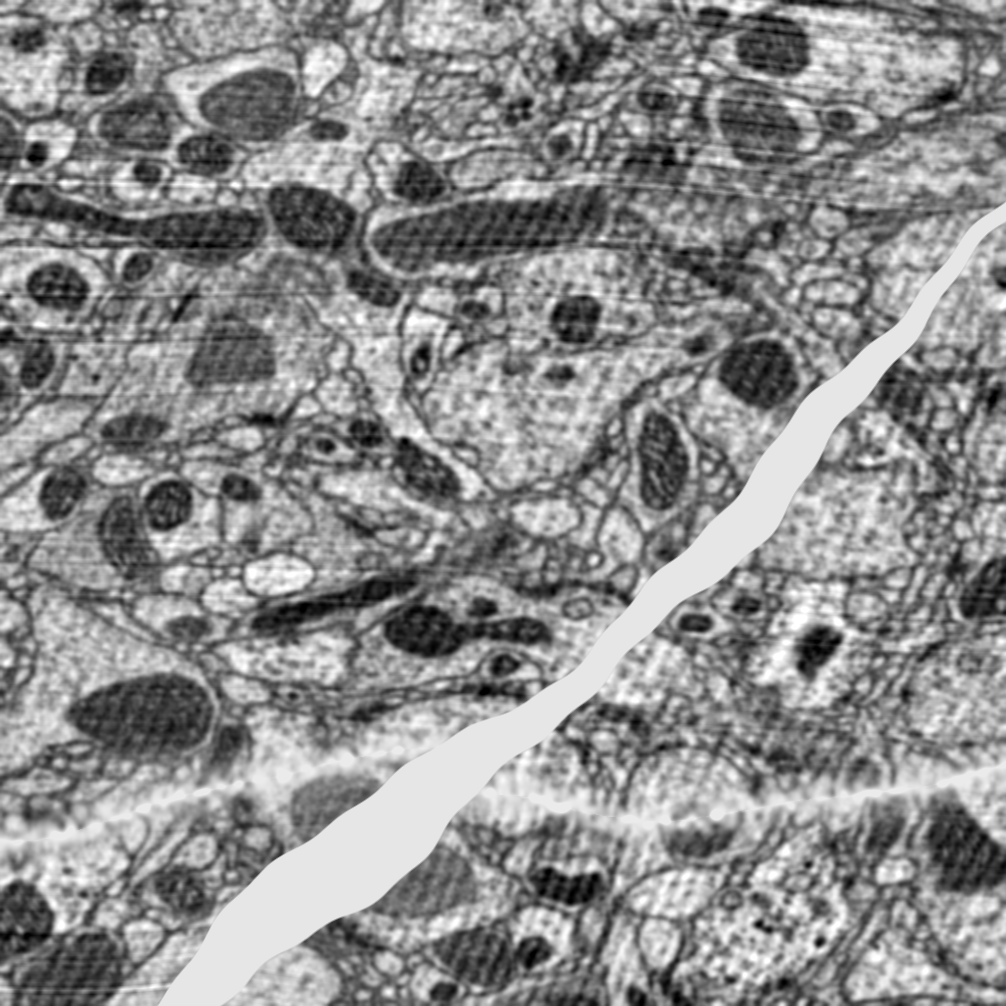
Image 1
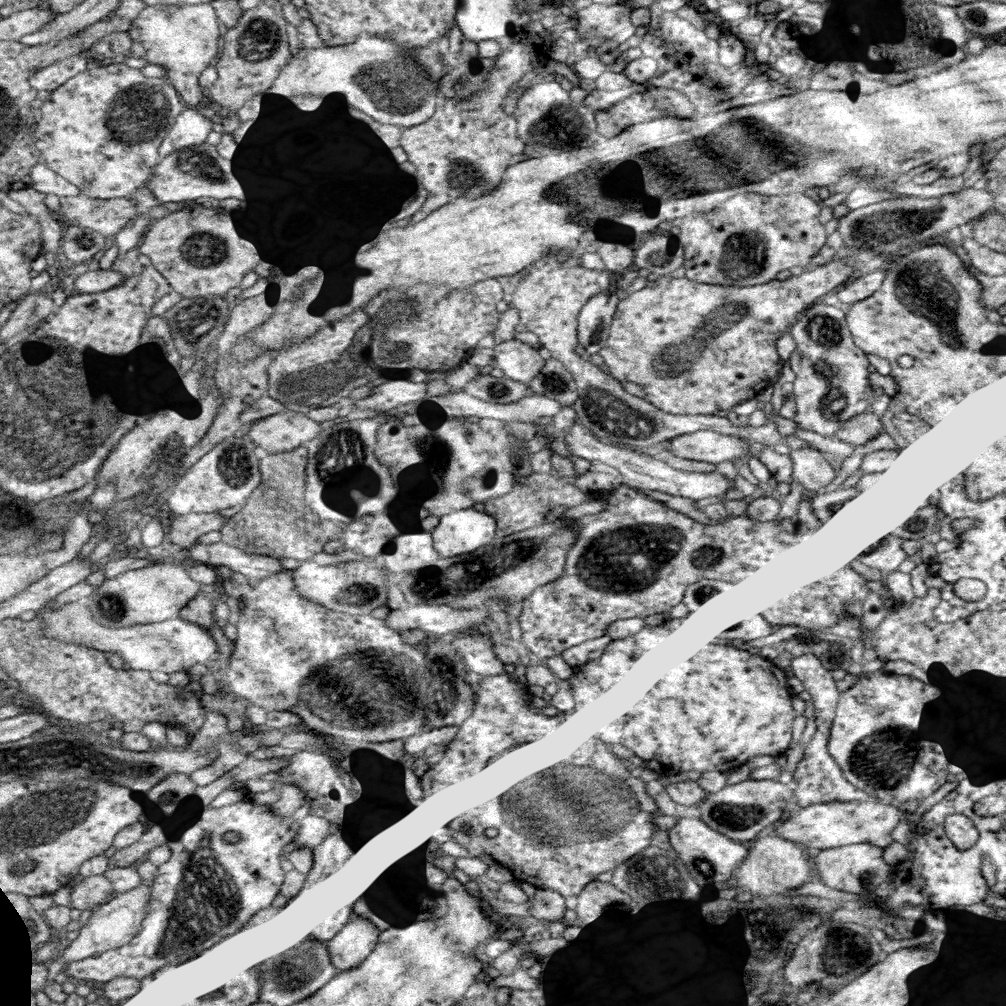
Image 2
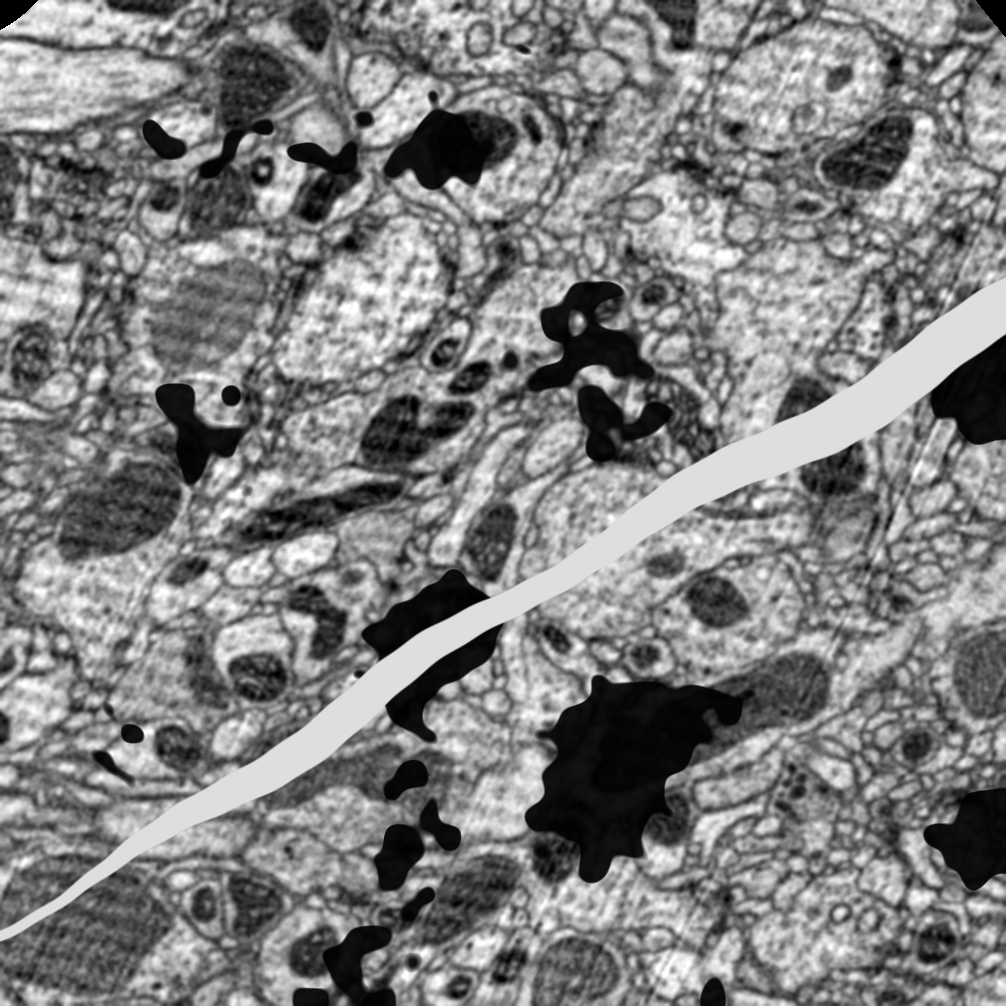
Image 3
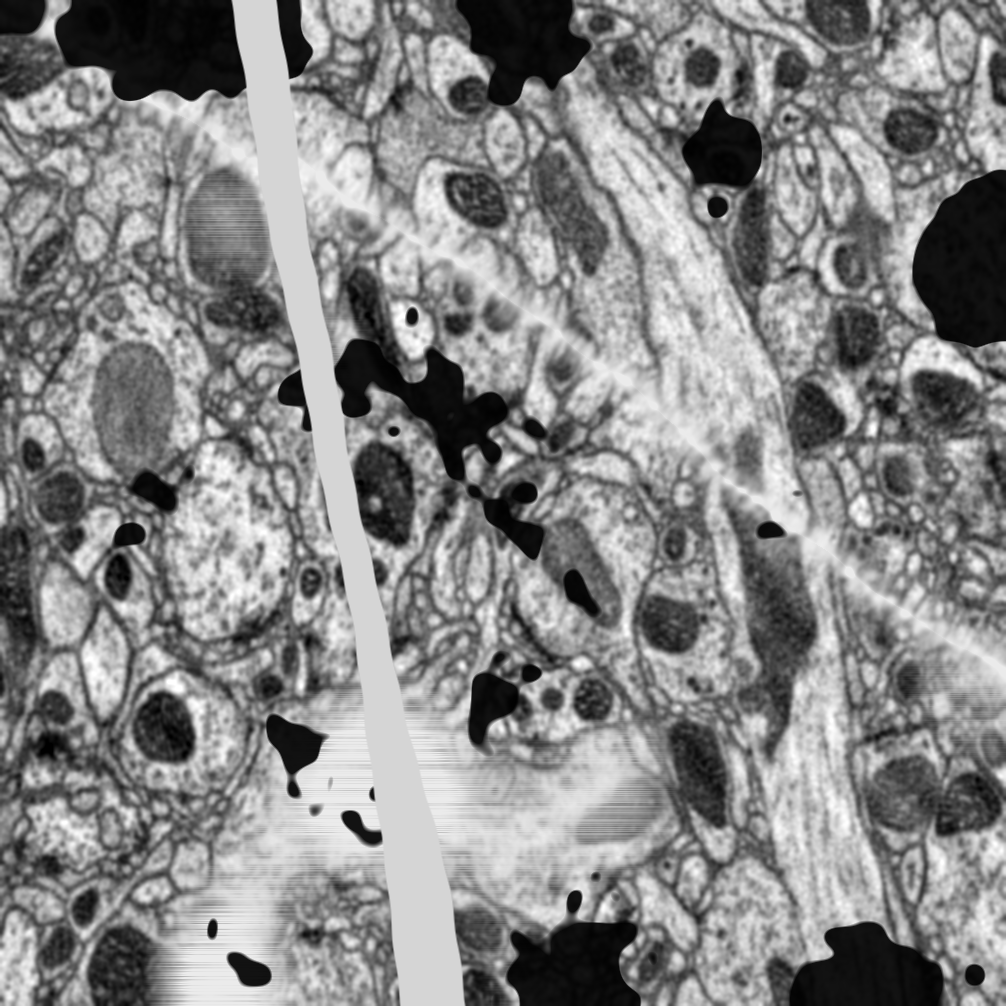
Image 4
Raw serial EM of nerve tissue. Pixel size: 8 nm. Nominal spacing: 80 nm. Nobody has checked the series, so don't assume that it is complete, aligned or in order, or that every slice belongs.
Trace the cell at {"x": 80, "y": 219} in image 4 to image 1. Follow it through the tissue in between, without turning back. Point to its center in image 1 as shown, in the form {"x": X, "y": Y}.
{"x": 199, "y": 851}

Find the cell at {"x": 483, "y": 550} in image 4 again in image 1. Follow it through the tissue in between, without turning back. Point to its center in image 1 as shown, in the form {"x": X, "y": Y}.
{"x": 545, "y": 519}

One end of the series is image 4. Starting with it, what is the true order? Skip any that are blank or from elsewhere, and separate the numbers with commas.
4, 2, 3, 1

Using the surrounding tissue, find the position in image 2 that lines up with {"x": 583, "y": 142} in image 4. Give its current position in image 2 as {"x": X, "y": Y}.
{"x": 275, "y": 359}

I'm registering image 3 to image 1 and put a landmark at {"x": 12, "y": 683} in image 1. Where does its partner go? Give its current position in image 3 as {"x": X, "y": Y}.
{"x": 26, "y": 619}

